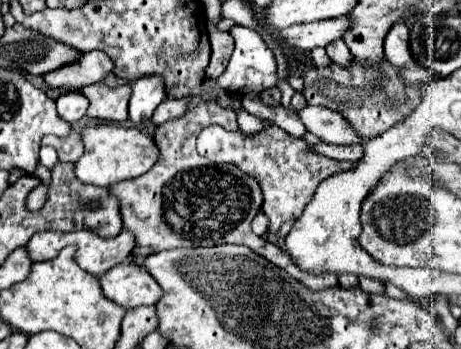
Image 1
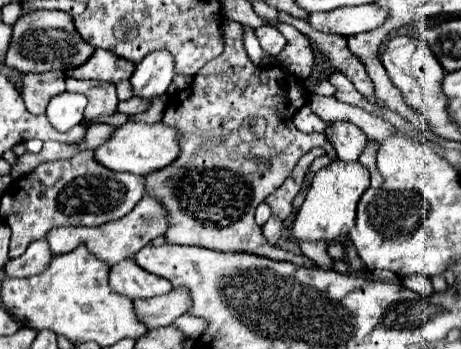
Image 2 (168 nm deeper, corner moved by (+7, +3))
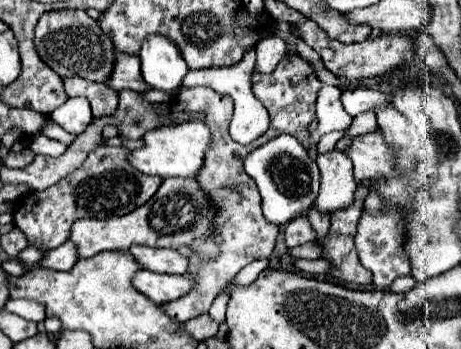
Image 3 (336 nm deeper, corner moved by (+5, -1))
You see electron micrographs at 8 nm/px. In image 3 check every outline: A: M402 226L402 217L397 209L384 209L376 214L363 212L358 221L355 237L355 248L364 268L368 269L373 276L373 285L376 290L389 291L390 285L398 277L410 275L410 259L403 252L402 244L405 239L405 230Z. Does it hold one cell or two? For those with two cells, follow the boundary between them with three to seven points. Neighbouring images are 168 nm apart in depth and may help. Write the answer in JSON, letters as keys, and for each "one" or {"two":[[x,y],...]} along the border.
{"A":"one"}

